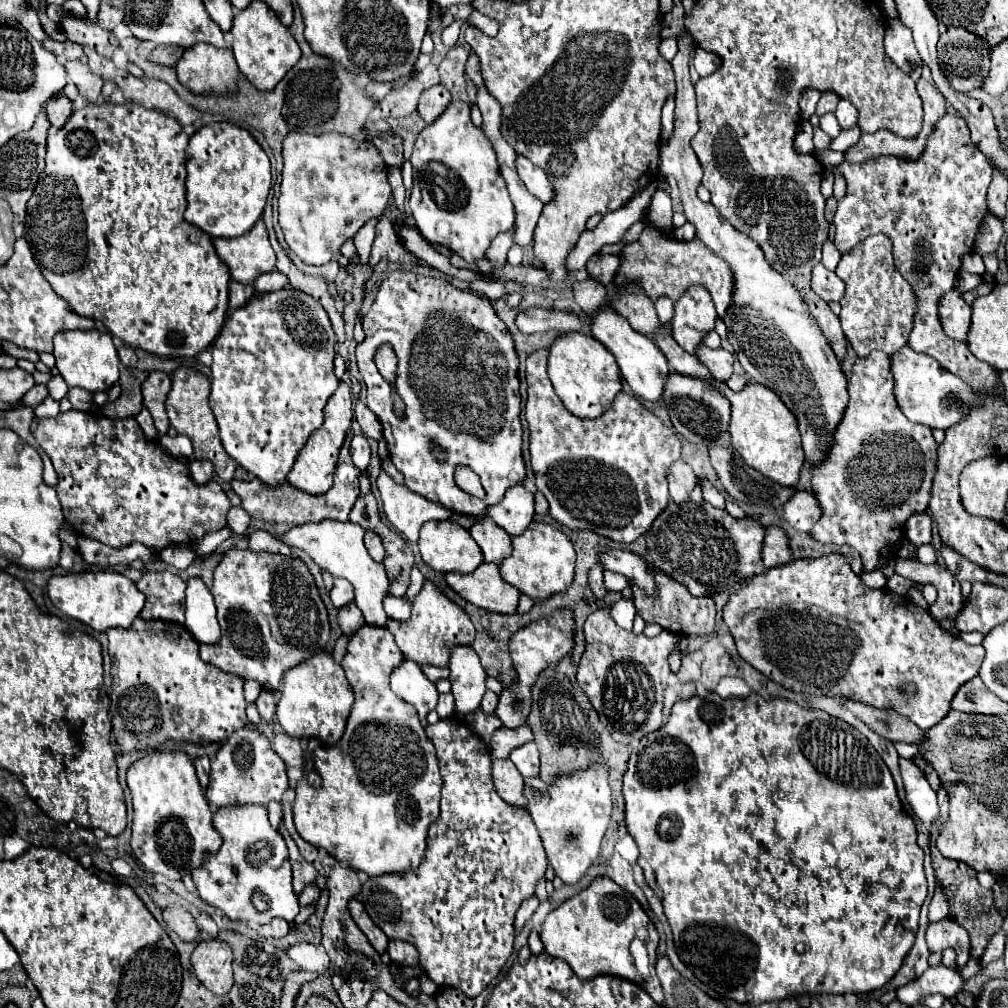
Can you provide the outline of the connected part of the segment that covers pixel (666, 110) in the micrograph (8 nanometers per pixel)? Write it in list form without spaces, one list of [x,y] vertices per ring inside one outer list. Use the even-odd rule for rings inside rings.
[[[668,98],[662,108],[662,136],[668,140],[674,126],[674,98]]]

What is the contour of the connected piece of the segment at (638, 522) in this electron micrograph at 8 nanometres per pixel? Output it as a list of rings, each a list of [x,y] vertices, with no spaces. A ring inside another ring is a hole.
[[[548,348],[532,352],[526,360],[526,420],[530,428],[530,462],[536,474],[536,488],[550,504],[550,516],[568,528],[584,528],[602,534],[614,542],[634,542],[646,534],[664,506],[670,502],[666,472],[680,458],[680,440],[662,420],[644,408],[634,396],[620,392],[612,406],[594,420],[582,420],[570,414],[560,402],[548,378]]]

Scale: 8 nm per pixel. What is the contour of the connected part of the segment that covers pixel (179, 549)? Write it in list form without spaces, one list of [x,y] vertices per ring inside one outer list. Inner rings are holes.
[[[186,544],[168,546],[160,553],[162,561],[176,567],[178,570],[186,569],[196,558],[196,553]]]

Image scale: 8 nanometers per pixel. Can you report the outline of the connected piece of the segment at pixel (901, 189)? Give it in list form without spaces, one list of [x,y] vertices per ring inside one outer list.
[[[946,114],[936,124],[932,136],[928,138],[924,154],[916,162],[904,162],[892,156],[882,156],[876,162],[866,164],[842,162],[836,166],[836,170],[846,178],[846,196],[844,200],[840,200],[840,212],[834,214],[834,246],[838,248],[838,252],[848,254],[848,250],[852,250],[858,242],[872,234],[886,234],[888,238],[892,238],[892,254],[896,258],[896,268],[904,278],[910,278],[912,274],[912,288],[920,298],[908,346],[916,352],[936,358],[946,370],[952,370],[952,374],[964,378],[972,388],[992,388],[998,382],[998,370],[994,370],[982,360],[976,360],[966,344],[948,338],[938,318],[940,298],[948,290],[956,288],[956,278],[962,268],[962,256],[974,250],[974,238],[978,234],[980,222],[984,220],[984,214],[988,212],[986,190],[992,182],[992,166],[988,158],[970,140],[970,130],[964,118],[960,118],[960,114]]]

